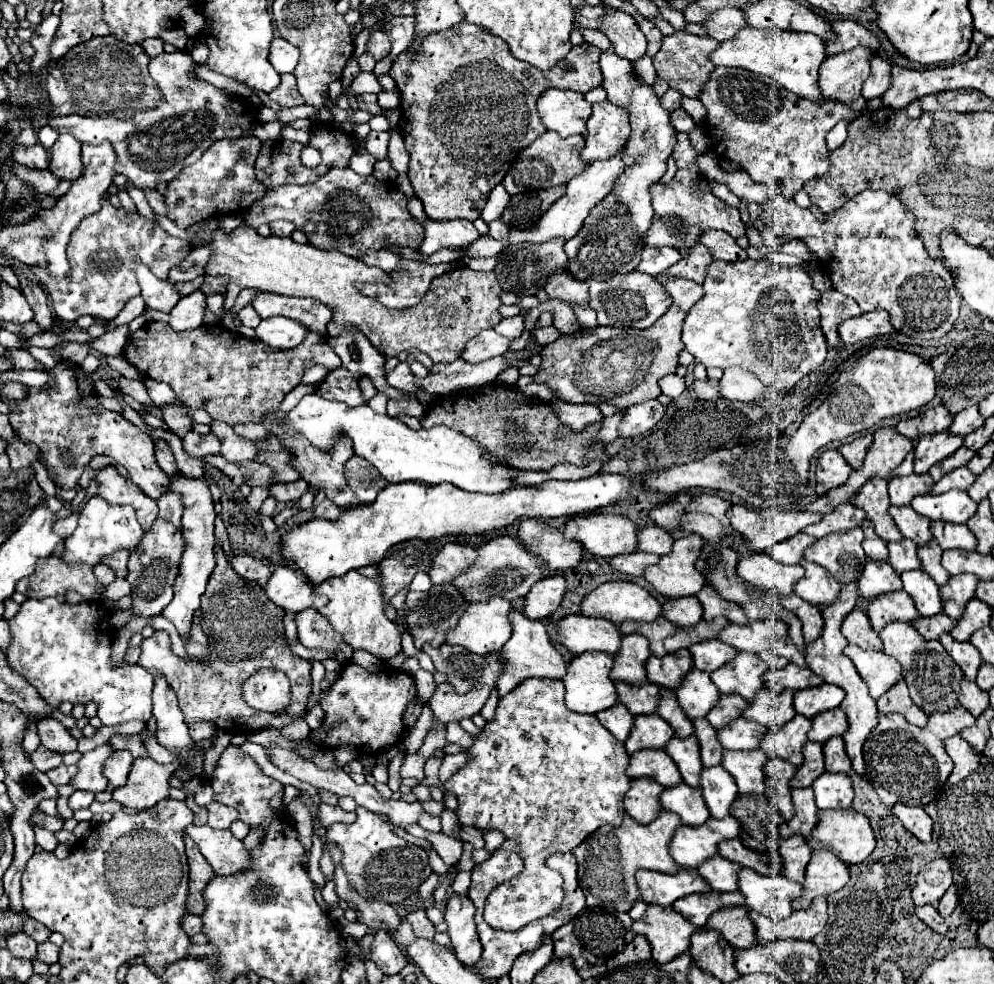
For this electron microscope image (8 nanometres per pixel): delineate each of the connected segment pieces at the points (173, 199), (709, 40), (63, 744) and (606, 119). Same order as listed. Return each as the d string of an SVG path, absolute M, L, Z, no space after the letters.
M257 137L215 141L215 145L211 145L197 163L183 169L183 173L167 185L167 217L185 229L205 217L221 217L229 213L243 215L267 191L267 187L255 177L255 159L259 149L261 141Z
M675 31L669 37L663 37L661 49L653 57L653 67L657 69L657 75L667 81L667 85L681 95L687 97L699 97L699 89L709 79L715 65L709 61L709 53L715 51L715 39L709 35L691 35L687 31Z
M43 719L37 723L37 729L43 747L57 753L67 753L77 749L77 739L57 719Z
M601 101L593 105L593 115L587 121L587 145L581 151L585 163L593 163L597 159L611 159L621 147L627 143L631 133L627 111Z

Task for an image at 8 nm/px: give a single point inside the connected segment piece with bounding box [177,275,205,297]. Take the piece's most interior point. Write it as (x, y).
(188, 287)

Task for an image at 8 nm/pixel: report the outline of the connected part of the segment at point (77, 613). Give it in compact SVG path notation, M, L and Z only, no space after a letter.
M53 597L47 599L27 599L19 613L9 621L11 629L11 649L7 649L7 661L11 669L15 669L21 677L25 677L39 695L57 709L63 701L69 703L83 703L95 701L99 705L99 719L103 725L117 725L121 721L131 719L149 719L151 717L151 691L153 691L153 675L147 673L141 665L125 663L121 667L111 665L111 645L113 639L101 639L99 633L108 632L111 629L111 611L101 603L59 603Z

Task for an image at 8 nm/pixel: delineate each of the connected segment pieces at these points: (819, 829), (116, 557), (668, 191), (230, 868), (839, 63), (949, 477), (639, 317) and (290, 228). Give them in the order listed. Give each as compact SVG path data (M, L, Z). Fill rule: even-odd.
M837 809L837 811L821 811L819 813L819 825L815 825L815 831L811 831L811 837L805 839L811 849L829 849L847 865L863 863L871 851L875 849L875 835L869 825L869 819L863 813L857 813L855 809Z
M119 551L119 553L111 553L111 557L103 557L101 563L105 563L117 577L127 577L127 559L129 559L129 551Z
M677 133L677 143L673 149L673 159L677 163L677 173L669 183L655 183L649 191L653 195L653 225L645 235L645 245L659 247L669 245L675 249L691 249L699 243L699 235L705 229L721 229L731 237L745 235L745 225L739 217L739 209L729 207L719 197L711 193L711 187L695 165L695 157L699 153L693 149L687 133Z
M189 825L185 829L185 835L195 841L207 863L213 867L215 875L231 875L251 865L249 851L239 839L233 837L229 829L217 831L209 825Z
M855 47L827 57L819 75L819 89L823 97L827 97L827 101L853 105L853 101L861 97L861 85L869 77L869 57L871 51L865 47Z
M957 467L955 471L943 475L931 489L931 493L939 495L939 493L945 493L949 489L961 489L961 491L967 491L975 481L975 475L967 469L967 467Z
M633 271L629 275L613 277L609 281L595 281L587 279L589 285L589 297L591 297L591 309L597 313L599 325L611 325L611 327L633 327L633 329L647 329L651 327L665 311L673 305L671 295L647 273Z
M275 221L275 223L271 223L271 229L273 229L273 235L291 237L291 233L295 231L295 225L291 225L287 221Z

